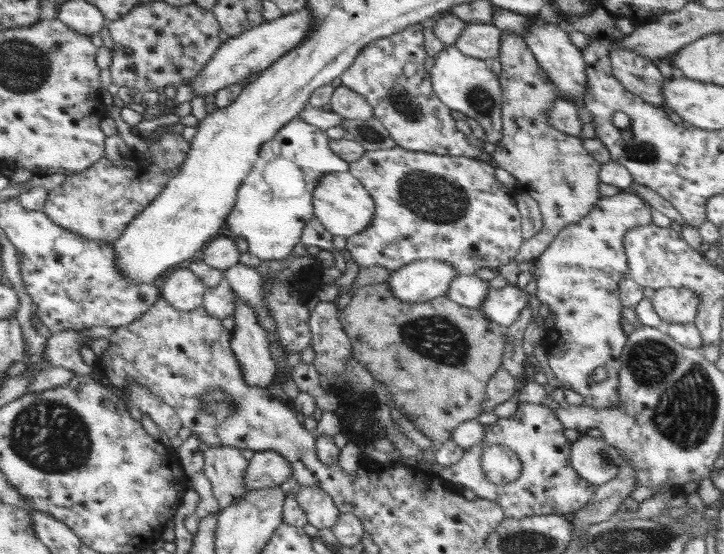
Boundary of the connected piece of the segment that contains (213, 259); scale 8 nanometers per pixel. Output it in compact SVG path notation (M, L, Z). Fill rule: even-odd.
M229 232L217 236L211 244L207 244L203 248L203 260L209 266L215 266L223 272L229 270L231 266L239 264L239 258L241 258L241 250L235 244L235 236L231 236Z

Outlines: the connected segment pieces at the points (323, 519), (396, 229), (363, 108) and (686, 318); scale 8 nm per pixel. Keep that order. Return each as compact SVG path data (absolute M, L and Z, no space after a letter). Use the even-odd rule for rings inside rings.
M297 488L297 500L301 504L301 510L309 516L311 526L317 530L331 530L339 520L339 510L333 506L329 496L323 490L317 488Z
M401 146L387 148L387 150L363 152L363 156L357 162L349 164L349 174L355 176L367 188L369 196L373 196L373 200L375 200L377 210L375 210L371 226L365 232L359 232L359 234L351 236L347 240L345 250L351 254L351 258L355 258L355 262L361 268L365 268L365 266L383 266L383 268L389 268L389 270L397 270L397 268L401 268L405 264L411 264L411 262L417 262L417 260L447 260L457 270L457 276L471 276L479 268L485 268L485 266L499 268L501 264L513 262L515 256L517 256L519 244L523 244L523 238L521 238L521 232L519 232L519 212L515 208L515 192L513 192L513 188L507 188L505 184L501 184L495 178L493 172L495 172L495 168L491 168L485 162L469 160L469 158L463 158L463 156L435 156L435 154L429 154L429 152L407 152Z
M339 86L333 90L331 102L329 102L329 112L335 112L335 114L343 116L345 120L373 118L373 106L361 94L353 92L347 86Z
M661 288L653 294L653 310L665 324L693 324L701 306L701 294L691 288Z

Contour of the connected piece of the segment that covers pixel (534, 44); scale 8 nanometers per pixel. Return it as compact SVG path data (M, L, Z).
M533 24L529 30L523 32L521 36L527 44L527 48L531 50L531 54L535 56L537 64L545 70L545 74L549 76L549 82L553 86L557 86L563 92L563 98L569 102L577 102L583 100L587 96L587 74L585 74L585 60L579 48L575 48L569 38L567 32L559 26L553 24Z

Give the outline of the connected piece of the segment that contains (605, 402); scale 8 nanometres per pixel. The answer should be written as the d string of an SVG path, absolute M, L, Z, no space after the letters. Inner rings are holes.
M619 190L615 196L601 196L595 204L595 208L575 224L569 224L569 228L561 228L557 236L551 240L551 244L533 260L535 264L535 296L541 304L545 304L553 314L553 326L547 330L543 338L543 352L547 358L547 366L553 372L553 376L559 380L563 390L575 392L583 398L583 406L591 410L615 410L619 402L619 358L627 344L627 334L623 332L621 324L625 322L621 318L621 310L625 308L619 300L619 284L629 278L629 266L627 256L623 248L623 238L631 228L645 228L651 226L651 206L647 206L637 194L627 194ZM595 368L605 370L605 380L595 382Z

